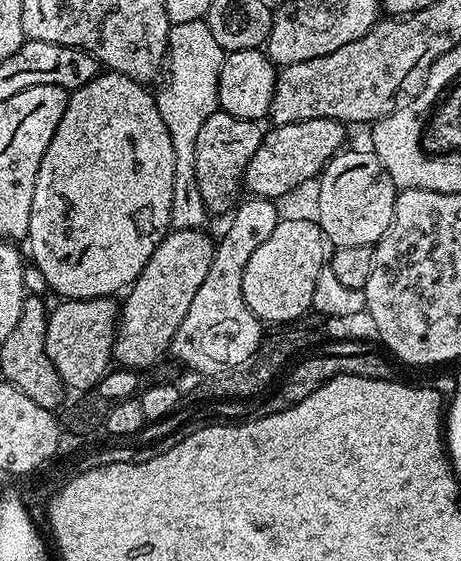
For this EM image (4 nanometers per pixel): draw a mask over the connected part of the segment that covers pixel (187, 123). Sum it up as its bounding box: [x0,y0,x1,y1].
[155,20,225,229]

